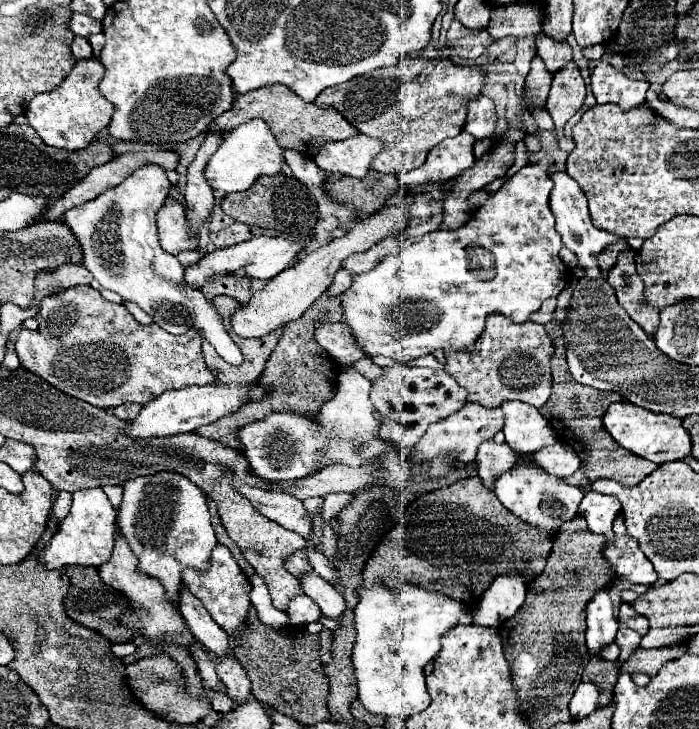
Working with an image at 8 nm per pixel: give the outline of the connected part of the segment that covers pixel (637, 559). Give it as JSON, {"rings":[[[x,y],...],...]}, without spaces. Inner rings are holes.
{"rings":[[[614,534],[612,538],[606,538],[604,558],[612,566],[614,574],[622,582],[632,582],[632,584],[654,584],[658,580],[658,574],[652,566],[652,562],[644,556],[640,550],[636,538],[632,536],[618,536]]]}

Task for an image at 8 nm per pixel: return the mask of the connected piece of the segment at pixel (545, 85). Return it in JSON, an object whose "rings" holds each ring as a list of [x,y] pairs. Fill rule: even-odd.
{"rings":[[[534,56],[530,62],[530,72],[526,76],[526,92],[528,92],[526,96],[528,96],[528,106],[530,106],[528,110],[539,127],[552,130],[555,125],[545,108],[550,82],[552,82],[552,74],[546,70],[544,60],[540,56]]]}

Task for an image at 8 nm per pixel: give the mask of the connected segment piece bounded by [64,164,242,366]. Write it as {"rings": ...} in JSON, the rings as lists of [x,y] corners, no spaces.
{"rings":[[[142,164],[136,168],[120,186],[100,194],[98,198],[84,202],[82,206],[70,208],[64,214],[64,224],[72,228],[76,238],[80,240],[80,246],[84,250],[84,262],[92,276],[102,284],[102,288],[108,288],[116,294],[120,294],[128,302],[136,302],[146,314],[152,316],[152,320],[164,328],[170,334],[184,334],[190,328],[196,328],[198,332],[204,332],[206,340],[216,348],[216,352],[228,362],[228,364],[240,364],[242,354],[240,348],[232,342],[230,334],[224,328],[222,316],[218,314],[212,300],[206,300],[206,296],[200,290],[194,290],[184,284],[184,268],[178,262],[176,256],[164,254],[164,250],[158,244],[158,228],[156,228],[156,212],[162,208],[166,196],[170,190],[170,182],[166,178],[166,170],[158,164]]]}

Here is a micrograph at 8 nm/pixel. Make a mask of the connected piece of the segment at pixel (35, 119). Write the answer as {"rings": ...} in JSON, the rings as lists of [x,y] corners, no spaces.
{"rings":[[[84,58],[78,60],[72,72],[50,92],[36,94],[26,110],[30,126],[38,132],[44,144],[64,150],[80,150],[88,146],[98,132],[102,132],[114,114],[114,106],[100,94],[98,84],[104,76],[104,66],[98,58]]]}

